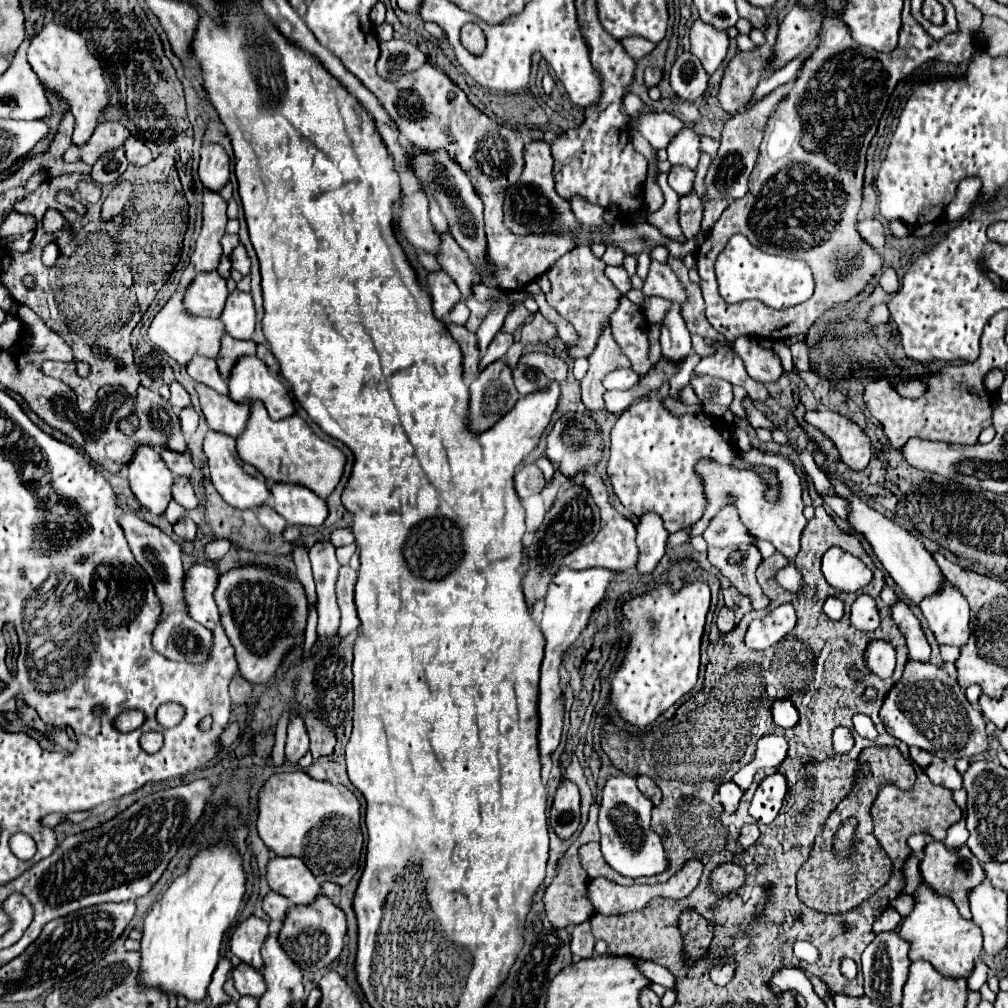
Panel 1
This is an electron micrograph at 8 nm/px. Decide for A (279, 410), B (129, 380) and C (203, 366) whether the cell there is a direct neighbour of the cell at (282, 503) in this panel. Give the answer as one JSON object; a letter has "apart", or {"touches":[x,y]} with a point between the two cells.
{"A":"apart","B":"apart","C":"apart"}

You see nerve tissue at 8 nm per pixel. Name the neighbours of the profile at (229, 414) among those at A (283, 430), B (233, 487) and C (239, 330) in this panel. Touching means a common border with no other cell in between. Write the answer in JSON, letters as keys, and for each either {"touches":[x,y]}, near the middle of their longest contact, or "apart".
{"A":{"touches":[247,421]},"B":{"touches":[222,433]},"C":"apart"}

